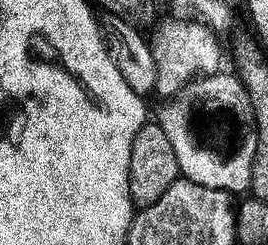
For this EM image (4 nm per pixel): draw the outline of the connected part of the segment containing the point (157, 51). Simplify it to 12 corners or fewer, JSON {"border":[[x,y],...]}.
{"border":[[182,18],[150,43],[155,93],[177,99],[222,71],[219,37]]}

